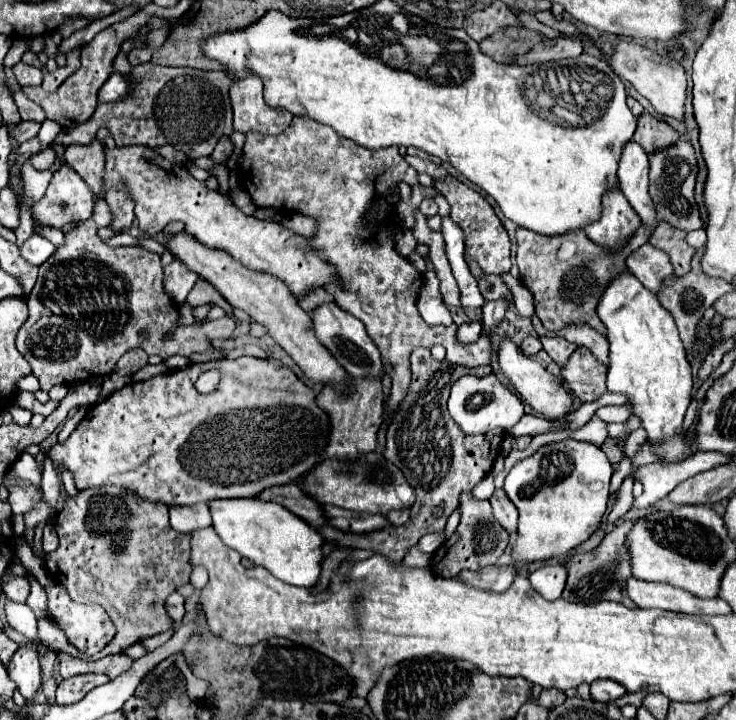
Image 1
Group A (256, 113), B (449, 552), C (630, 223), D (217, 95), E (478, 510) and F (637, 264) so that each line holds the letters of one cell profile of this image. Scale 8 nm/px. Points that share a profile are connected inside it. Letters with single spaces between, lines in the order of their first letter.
A
B E
C
D
F

